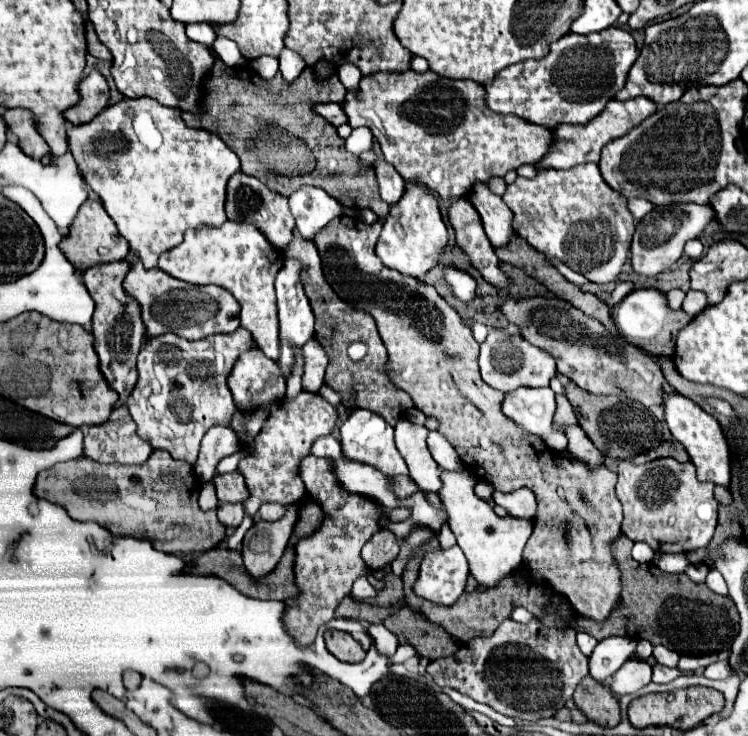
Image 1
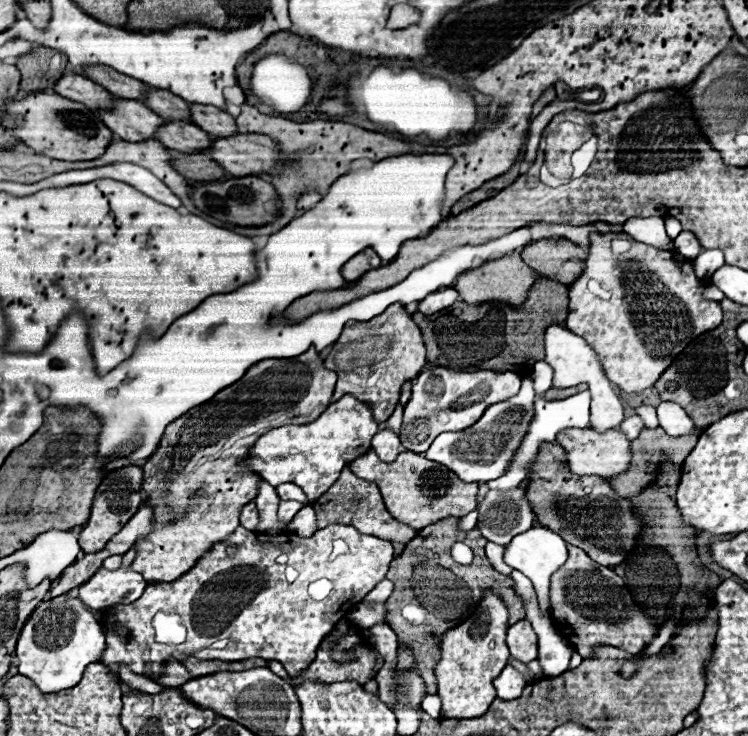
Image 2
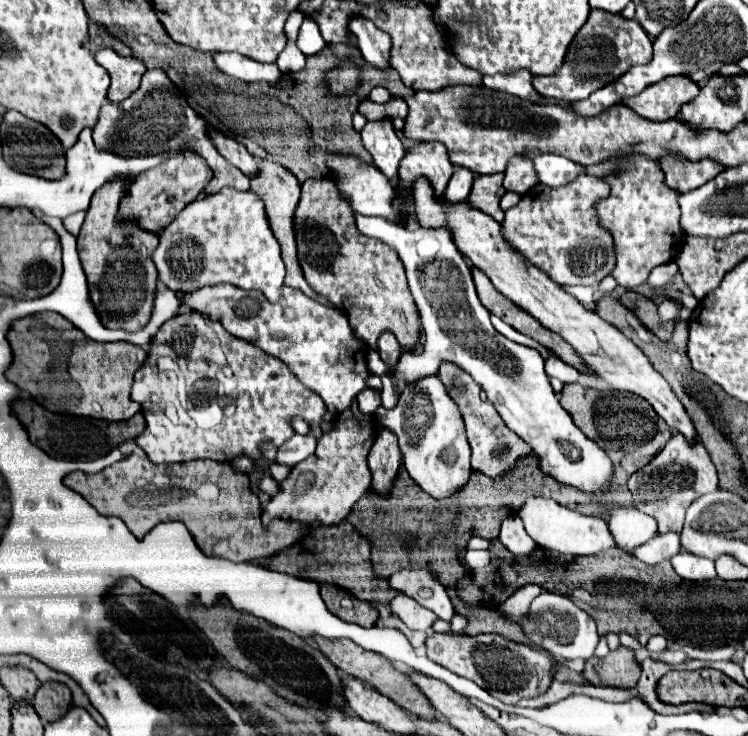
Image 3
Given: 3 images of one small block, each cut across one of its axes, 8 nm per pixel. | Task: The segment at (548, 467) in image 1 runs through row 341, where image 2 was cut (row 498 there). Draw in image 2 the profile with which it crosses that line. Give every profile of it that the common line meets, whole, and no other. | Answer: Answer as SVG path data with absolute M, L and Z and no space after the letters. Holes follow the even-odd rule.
M368 450L366 454L362 454L362 458L356 458L354 462L350 462L350 470L362 480L376 482L380 488L384 506L392 514L392 518L396 518L398 522L414 530L422 530L446 516L460 518L476 510L478 484L462 482L446 466L426 460L420 454L414 456L414 452L410 450L400 452L394 462L382 462L374 450ZM406 454L412 454L412 456L406 456Z

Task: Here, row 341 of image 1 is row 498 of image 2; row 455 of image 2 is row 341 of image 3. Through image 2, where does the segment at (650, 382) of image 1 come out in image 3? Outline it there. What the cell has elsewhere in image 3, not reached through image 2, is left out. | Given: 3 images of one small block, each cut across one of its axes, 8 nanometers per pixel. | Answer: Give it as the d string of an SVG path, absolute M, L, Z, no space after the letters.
M472 266L472 278L476 284L476 292L480 302L486 306L488 312L492 312L494 316L502 318L506 324L510 324L512 328L516 328L518 332L534 338L536 342L540 342L542 346L550 348L554 354L558 354L564 362L574 364L574 368L578 368L584 374L592 374L592 370L576 356L574 348L562 340L562 336L550 332L548 328L544 328L536 318L532 318L528 312L524 312L522 308L518 308L516 304L512 304L508 298L504 298L494 286L492 282L484 276L484 272L480 272L478 268Z

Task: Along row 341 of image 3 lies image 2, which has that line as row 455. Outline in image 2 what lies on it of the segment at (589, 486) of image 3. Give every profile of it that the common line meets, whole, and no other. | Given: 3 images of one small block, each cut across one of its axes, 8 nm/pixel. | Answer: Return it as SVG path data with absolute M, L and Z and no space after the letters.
M528 376L522 380L522 388L514 398L488 406L484 416L474 426L460 430L460 432L440 434L426 450L426 458L434 462L442 462L448 470L454 470L454 474L458 474L462 482L484 484L484 482L500 478L506 472L510 456L518 448L524 436L526 424L532 418L530 412L534 406L534 398L536 398L534 380Z

